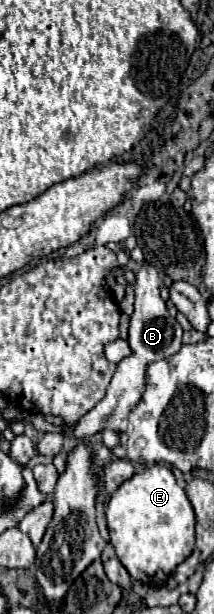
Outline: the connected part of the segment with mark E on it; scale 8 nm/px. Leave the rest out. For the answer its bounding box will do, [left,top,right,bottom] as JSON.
[106,464,196,586]

